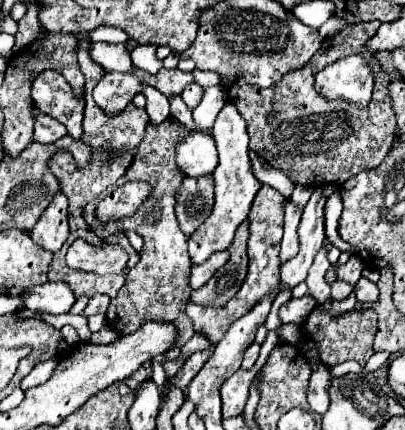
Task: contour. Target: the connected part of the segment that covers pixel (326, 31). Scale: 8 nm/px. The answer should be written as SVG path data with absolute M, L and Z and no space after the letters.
M335 16L331 17L320 29L318 29L319 34L323 39L326 39L328 37L332 37L334 34L336 34L340 29L342 29L346 25L345 21L337 18Z

